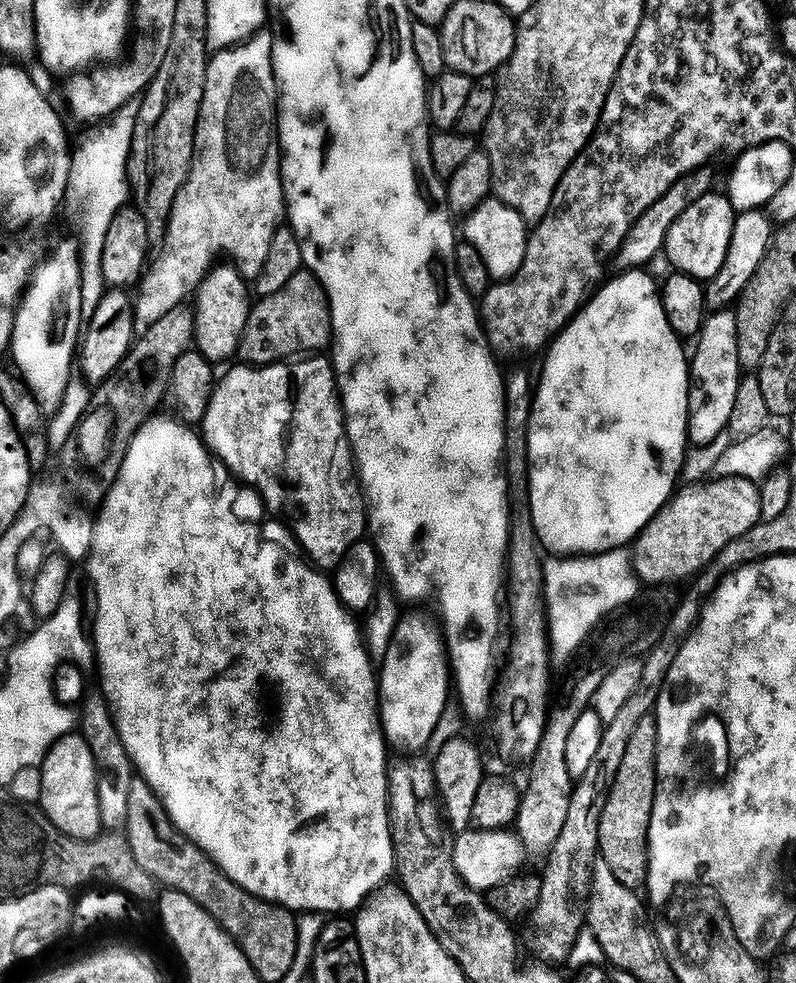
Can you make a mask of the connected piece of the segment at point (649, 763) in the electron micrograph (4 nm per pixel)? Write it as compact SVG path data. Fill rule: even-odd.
M651 714L643 718L625 748L625 756L614 772L616 781L613 782L612 789L607 789L600 818L604 832L598 830L599 859L604 860L610 870L614 870L614 878L618 878L622 886L633 890L643 889L647 885L648 830L656 801L654 765L657 750L656 717Z

